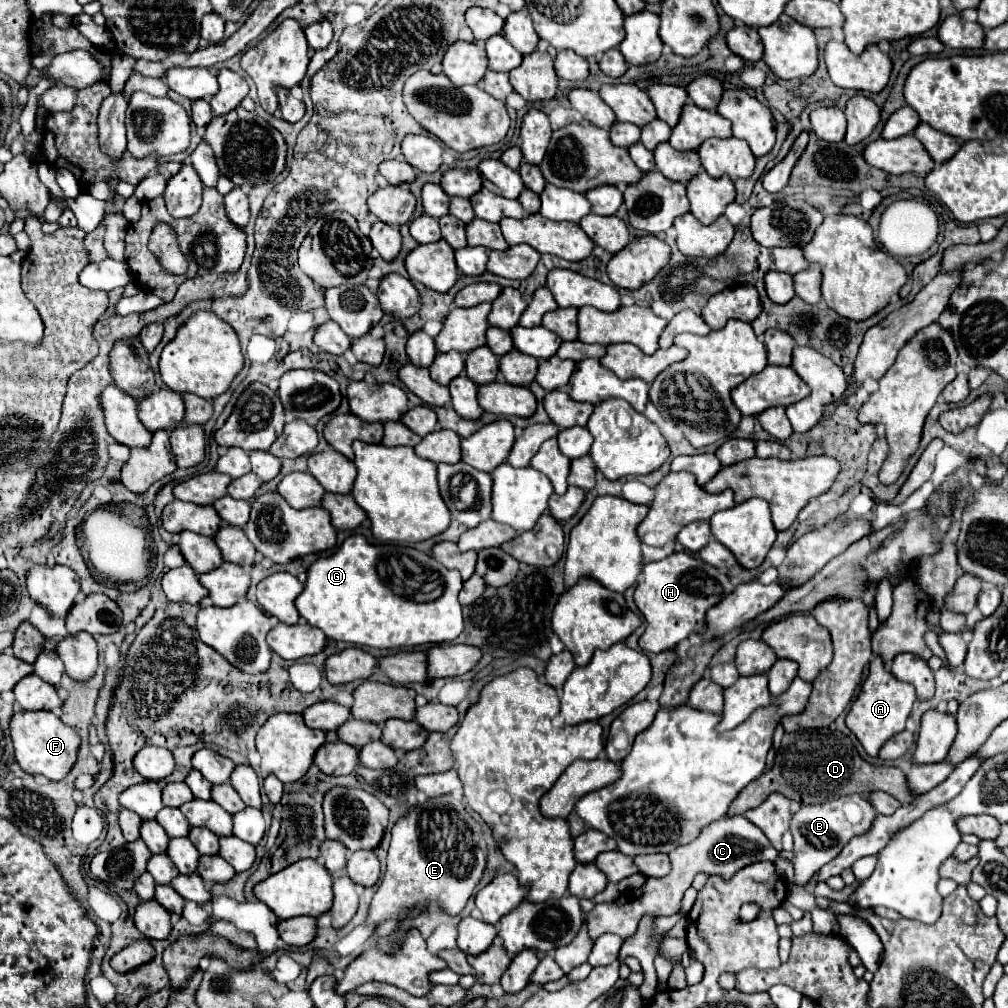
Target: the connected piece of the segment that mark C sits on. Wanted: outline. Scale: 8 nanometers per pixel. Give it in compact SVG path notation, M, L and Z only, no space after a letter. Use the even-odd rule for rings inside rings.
M724 816L716 820L712 826L704 828L700 836L686 844L678 846L672 854L672 872L664 878L648 878L642 888L626 890L618 900L608 904L596 904L592 912L587 914L587 926L590 939L595 940L604 933L618 934L624 940L634 936L638 930L638 924L642 916L672 916L680 908L680 900L684 892L690 888L694 876L698 872L704 872L708 876L720 876L724 880L732 878L736 870L742 870L744 866L750 866L752 862L774 862L778 858L778 852L768 844L768 838L760 828L756 828L752 822L748 822L744 816Z

